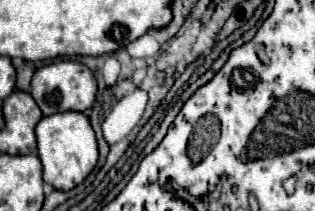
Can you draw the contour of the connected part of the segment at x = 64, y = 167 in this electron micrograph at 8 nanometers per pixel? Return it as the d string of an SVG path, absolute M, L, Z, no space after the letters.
M60 112L44 116L36 124L36 146L44 166L44 182L56 190L70 190L78 186L98 162L98 142L84 112Z

